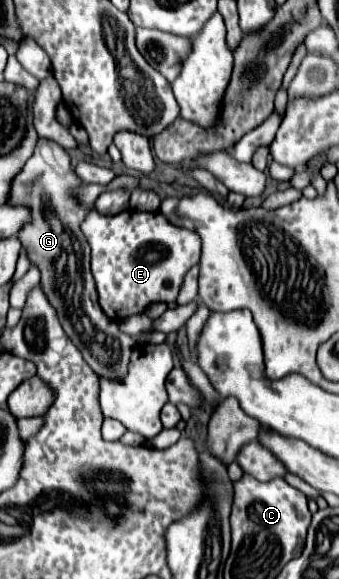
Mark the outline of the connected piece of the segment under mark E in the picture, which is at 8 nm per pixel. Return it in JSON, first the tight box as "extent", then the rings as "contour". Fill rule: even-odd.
{"extent":[81,210,201,322],"contour":[[[91,210],[89,218],[85,218],[85,222],[81,224],[81,230],[85,232],[91,246],[91,270],[99,295],[99,304],[113,322],[121,322],[123,318],[133,314],[143,314],[147,306],[153,302],[175,302],[183,286],[185,274],[201,258],[201,238],[193,230],[171,224],[159,210],[125,210],[117,216],[103,216],[97,210]]]}

